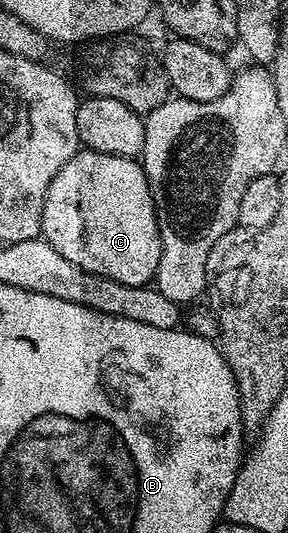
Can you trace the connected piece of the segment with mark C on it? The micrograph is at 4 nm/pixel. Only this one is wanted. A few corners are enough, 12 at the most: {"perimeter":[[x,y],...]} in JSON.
{"perimeter":[[77,151],[40,234],[78,269],[155,280],[160,230],[135,158]]}

